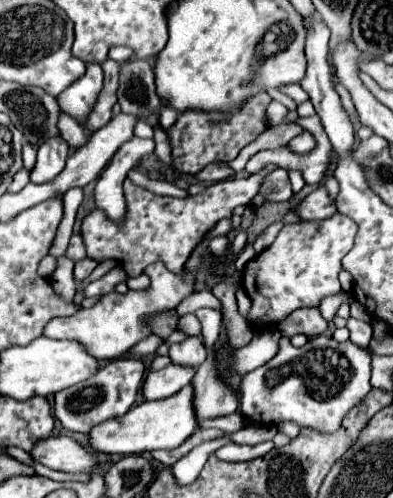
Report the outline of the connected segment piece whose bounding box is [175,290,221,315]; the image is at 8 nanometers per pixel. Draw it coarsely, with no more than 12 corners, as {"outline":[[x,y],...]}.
{"outline":[[209,290],[193,292],[176,307],[178,315],[204,307],[221,310]]}

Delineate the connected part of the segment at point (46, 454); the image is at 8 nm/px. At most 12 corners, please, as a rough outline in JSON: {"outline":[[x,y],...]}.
{"outline":[[48,437],[30,451],[46,467],[90,475],[96,453],[72,437]]}

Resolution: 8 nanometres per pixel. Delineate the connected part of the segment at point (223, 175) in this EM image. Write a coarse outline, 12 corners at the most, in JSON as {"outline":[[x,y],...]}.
{"outline":[[224,163],[204,167],[196,177],[204,183],[228,179],[234,171]]}

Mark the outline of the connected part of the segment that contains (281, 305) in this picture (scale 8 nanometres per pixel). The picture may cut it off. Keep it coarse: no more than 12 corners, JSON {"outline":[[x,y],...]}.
{"outline":[[284,225],[252,259],[254,325],[340,293],[358,225]]}

